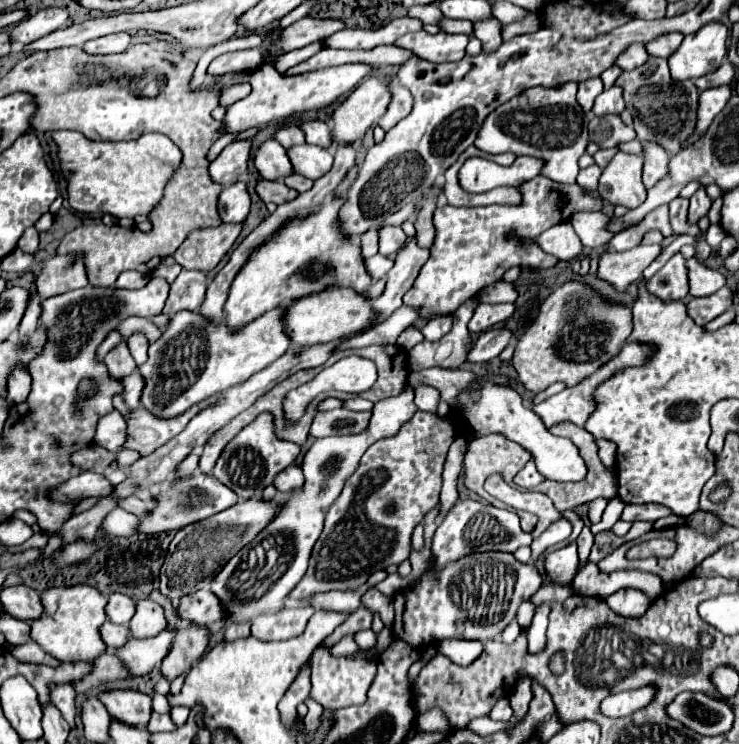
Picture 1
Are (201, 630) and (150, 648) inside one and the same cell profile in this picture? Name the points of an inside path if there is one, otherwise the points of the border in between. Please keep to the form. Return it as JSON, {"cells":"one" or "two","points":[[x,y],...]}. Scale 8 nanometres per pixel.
{"cells":"two","points":[[159,667],[161,666],[163,659],[165,659],[165,657],[168,655],[168,652],[171,650],[177,631]]}

